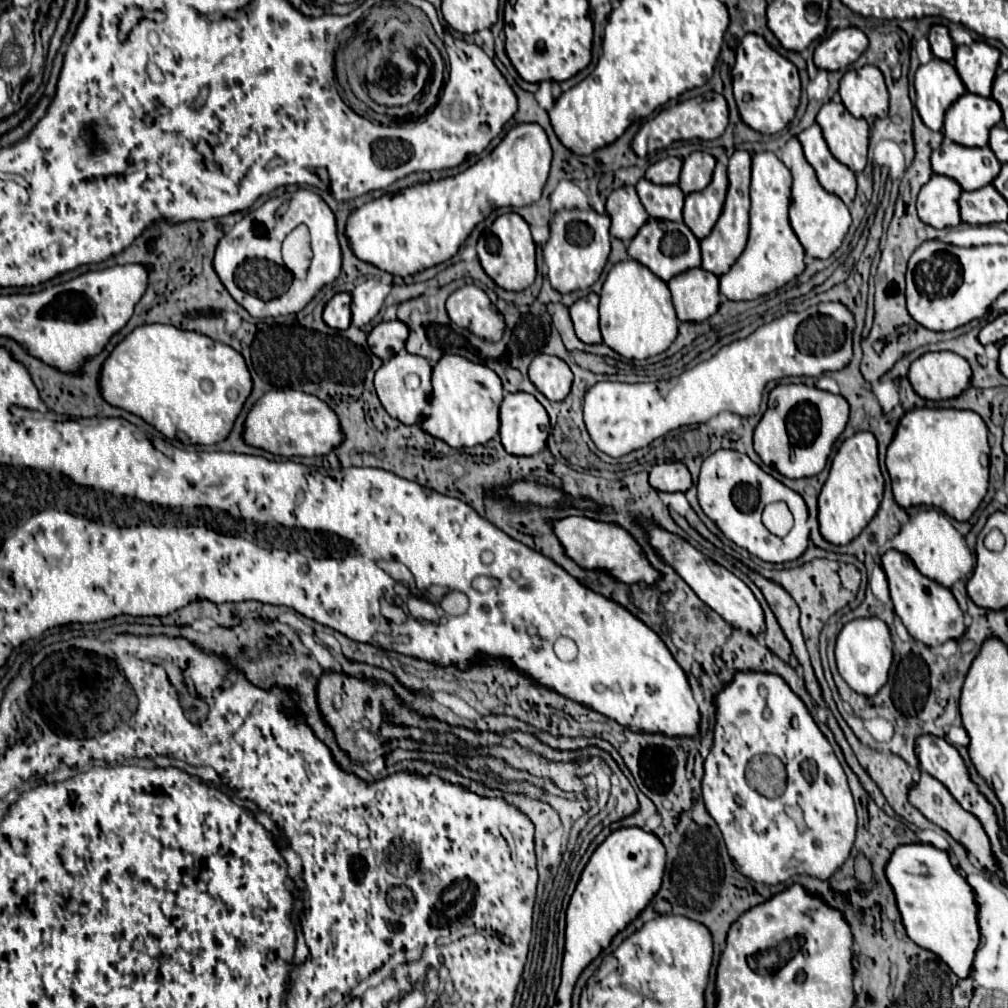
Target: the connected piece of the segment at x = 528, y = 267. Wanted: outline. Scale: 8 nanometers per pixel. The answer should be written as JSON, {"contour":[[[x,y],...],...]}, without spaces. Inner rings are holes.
{"contour":[[[505,213],[495,219],[491,229],[479,239],[477,253],[485,273],[507,291],[523,291],[527,289],[537,275],[535,265],[535,243],[531,237],[531,229],[527,221],[517,213]]]}

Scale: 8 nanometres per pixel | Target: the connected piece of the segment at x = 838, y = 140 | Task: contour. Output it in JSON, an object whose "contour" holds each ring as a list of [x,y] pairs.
{"contour":[[[829,101],[821,107],[817,123],[827,137],[827,145],[851,171],[863,171],[867,165],[869,125],[853,117],[843,103]]]}

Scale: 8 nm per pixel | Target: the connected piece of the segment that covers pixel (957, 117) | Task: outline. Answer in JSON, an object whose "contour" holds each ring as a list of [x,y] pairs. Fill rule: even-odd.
{"contour":[[[965,93],[947,109],[943,135],[965,147],[985,147],[989,131],[1001,121],[1001,109],[995,99]]]}

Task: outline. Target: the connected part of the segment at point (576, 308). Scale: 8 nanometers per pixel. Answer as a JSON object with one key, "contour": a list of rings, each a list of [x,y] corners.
{"contour":[[[589,293],[587,297],[575,301],[569,309],[575,325],[575,333],[583,343],[603,343],[599,333],[597,305],[599,305],[599,297],[595,293]]]}

